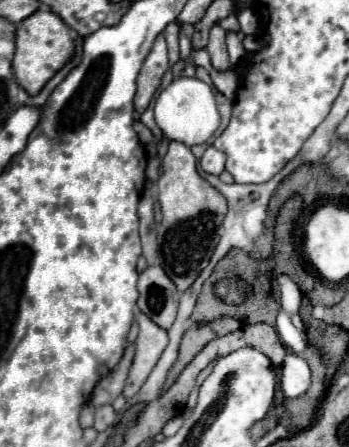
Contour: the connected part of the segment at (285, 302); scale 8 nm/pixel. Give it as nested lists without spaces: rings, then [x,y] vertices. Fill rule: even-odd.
[[[279,275],[280,303],[287,315],[295,315],[295,307],[301,305],[301,291],[287,275]]]

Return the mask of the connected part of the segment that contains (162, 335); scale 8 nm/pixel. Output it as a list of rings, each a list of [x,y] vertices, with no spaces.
[[[139,311],[135,319],[139,323],[139,337],[135,341],[135,357],[133,357],[133,363],[125,381],[125,389],[123,389],[123,395],[127,399],[131,399],[141,389],[141,385],[145,383],[145,379],[149,377],[149,373],[153,371],[155,363],[159,361],[161,353],[165,351],[169,343],[167,331],[155,325],[147,315]]]

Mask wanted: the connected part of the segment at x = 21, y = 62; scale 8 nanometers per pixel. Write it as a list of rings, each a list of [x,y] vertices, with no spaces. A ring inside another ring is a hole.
[[[37,9],[33,15],[29,15],[27,19],[23,19],[17,25],[17,37],[19,37],[19,45],[15,49],[15,79],[17,83],[29,93],[29,95],[37,95],[41,91],[41,87],[71,59],[73,55],[73,37],[67,29],[67,25],[63,23],[63,19],[53,13],[53,11],[45,11],[45,9]]]

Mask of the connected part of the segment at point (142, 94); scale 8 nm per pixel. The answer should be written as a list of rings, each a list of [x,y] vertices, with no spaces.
[[[159,35],[137,77],[137,93],[135,93],[135,111],[137,113],[143,113],[149,107],[149,103],[163,79],[163,73],[167,71],[167,61],[169,61],[167,43],[165,43],[165,37]]]

